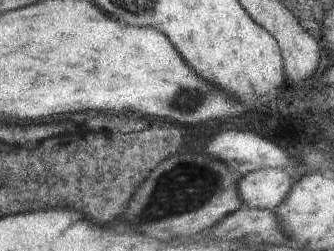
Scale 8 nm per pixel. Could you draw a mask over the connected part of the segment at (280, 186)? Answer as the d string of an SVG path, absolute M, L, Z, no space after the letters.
M279 167L263 169L245 175L238 191L243 206L273 210L282 204L295 182Z

